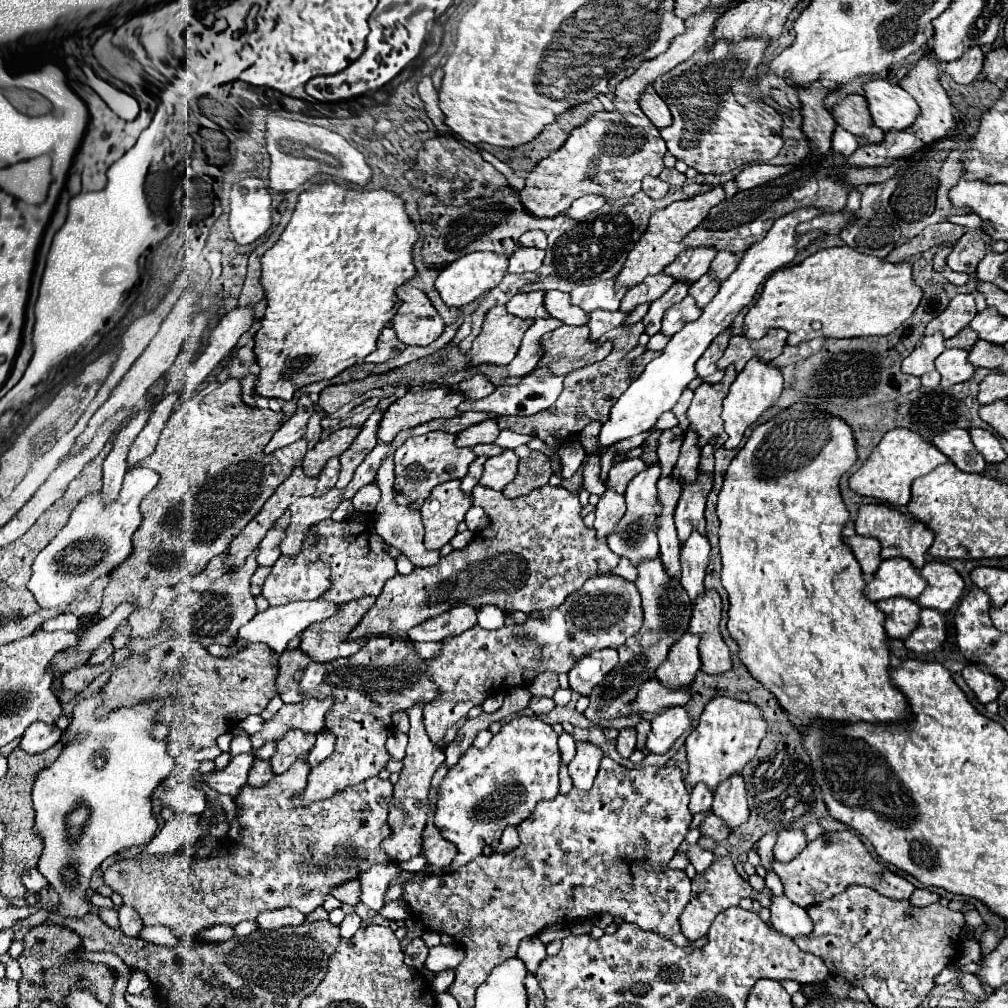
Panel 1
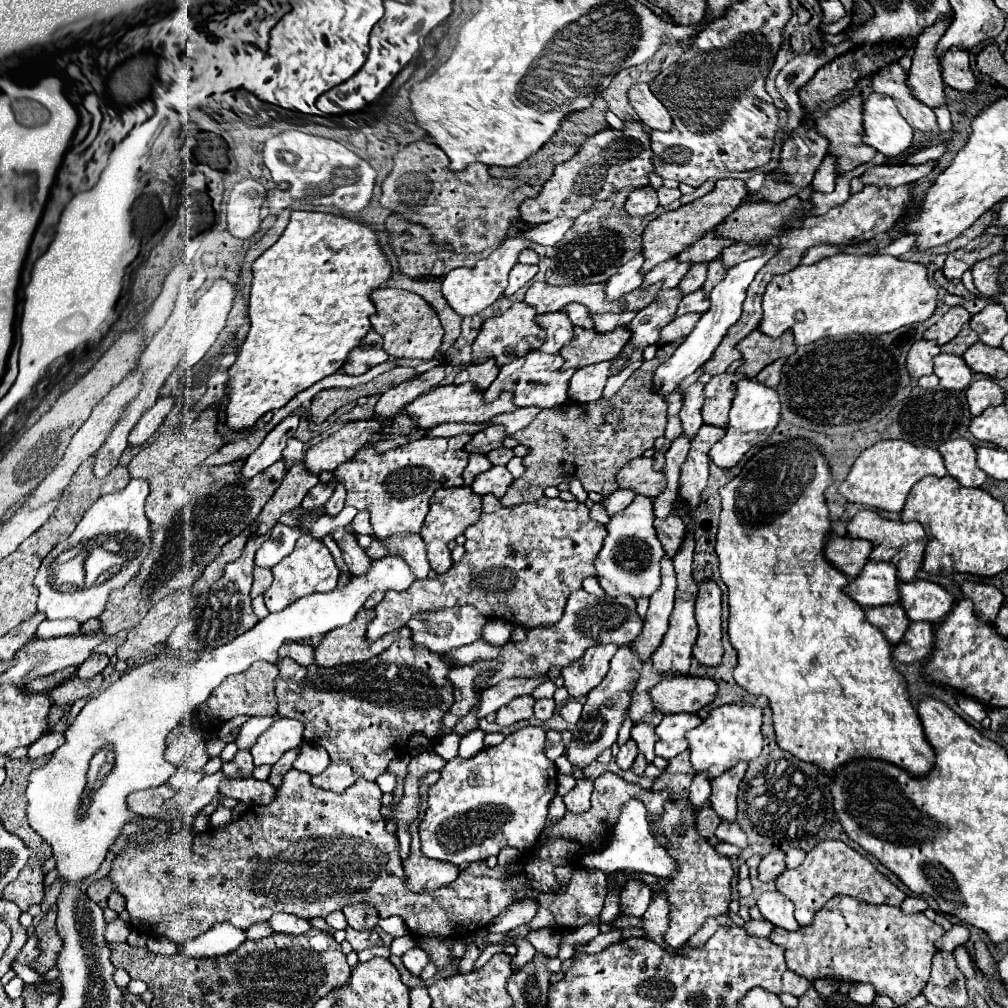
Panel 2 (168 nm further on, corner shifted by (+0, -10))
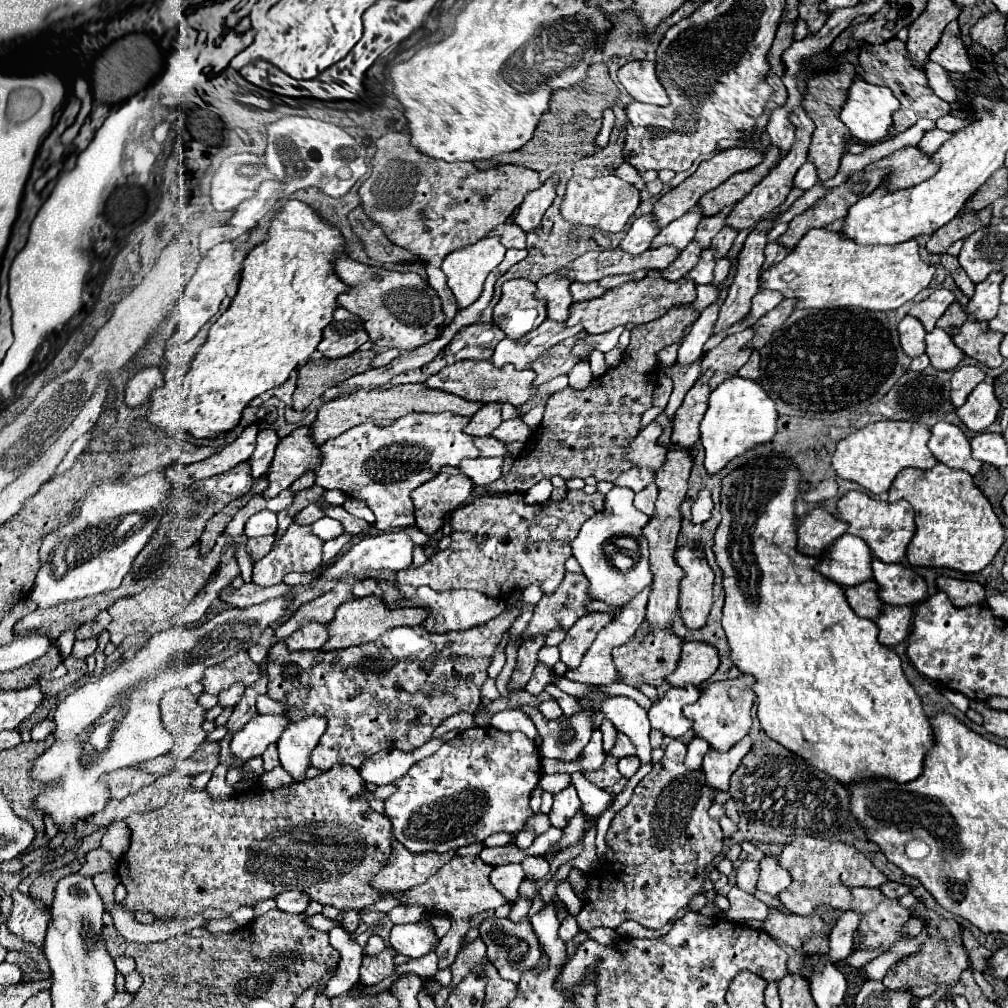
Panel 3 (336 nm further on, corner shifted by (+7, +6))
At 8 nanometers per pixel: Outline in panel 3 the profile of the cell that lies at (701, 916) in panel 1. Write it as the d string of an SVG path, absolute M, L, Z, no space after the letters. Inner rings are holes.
M671 740L665 748L665 756L653 764L653 770L637 784L631 802L621 808L611 826L607 830L605 842L613 850L611 864L605 860L591 876L587 878L587 892L583 900L583 908L577 916L579 928L589 932L591 928L619 928L623 920L635 920L645 928L661 928L665 926L677 910L689 904L701 888L703 888L703 870L705 866L721 852L723 848L723 832L717 818L707 814L713 802L713 788L703 780L703 772L689 772L685 768L685 752L687 746L681 740Z

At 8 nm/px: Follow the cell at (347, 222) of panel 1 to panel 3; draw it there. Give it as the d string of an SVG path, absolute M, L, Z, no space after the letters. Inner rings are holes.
M289 200L273 218L269 238L255 246L243 262L243 278L239 290L233 296L229 308L209 328L207 342L199 348L195 358L189 362L189 370L183 384L171 384L165 378L166 389L159 387L151 392L149 412L145 420L167 436L189 432L195 438L215 440L219 434L233 430L243 408L259 394L281 386L293 368L307 362L311 352L321 342L323 328L333 322L333 308L337 308L337 296L345 292L345 284L333 272L335 254L343 252L343 236L339 230L329 226L317 216L307 204Z

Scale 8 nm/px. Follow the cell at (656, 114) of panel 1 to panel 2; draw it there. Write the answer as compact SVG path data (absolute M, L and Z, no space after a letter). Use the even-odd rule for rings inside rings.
M634 84L628 90L630 106L638 114L638 118L652 130L668 130L672 128L672 118L662 102L650 92L648 84Z

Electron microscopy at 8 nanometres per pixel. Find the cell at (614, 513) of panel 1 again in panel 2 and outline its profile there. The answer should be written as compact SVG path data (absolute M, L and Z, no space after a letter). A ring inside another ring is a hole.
M616 490L608 498L602 498L600 506L606 510L608 516L614 516L616 512L624 510L634 498L636 498L636 494L632 490Z

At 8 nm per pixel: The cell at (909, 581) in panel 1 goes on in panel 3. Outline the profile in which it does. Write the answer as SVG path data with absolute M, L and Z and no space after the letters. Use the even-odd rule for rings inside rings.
M843 534L831 544L829 550L823 552L817 570L839 586L861 584L873 578L871 550L861 538Z

